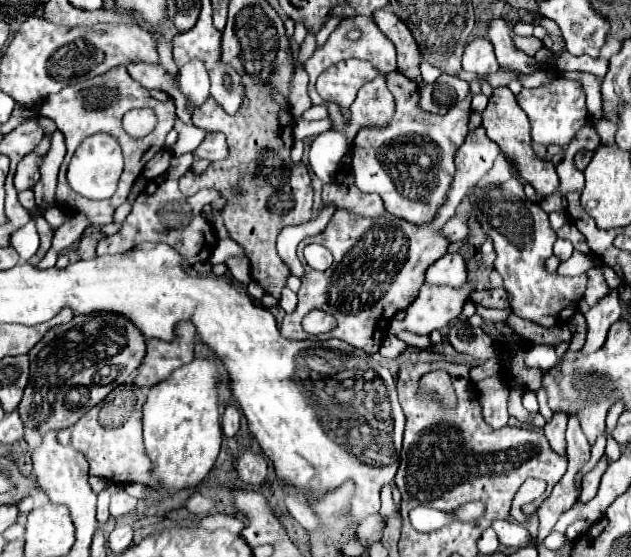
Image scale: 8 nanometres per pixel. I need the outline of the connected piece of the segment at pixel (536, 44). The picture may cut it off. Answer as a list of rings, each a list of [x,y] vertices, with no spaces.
[[[511,30],[511,36],[513,36],[513,42],[519,50],[525,50],[529,56],[535,56],[537,50],[541,50],[545,44],[537,38],[523,38],[523,36],[517,36],[513,30]]]

